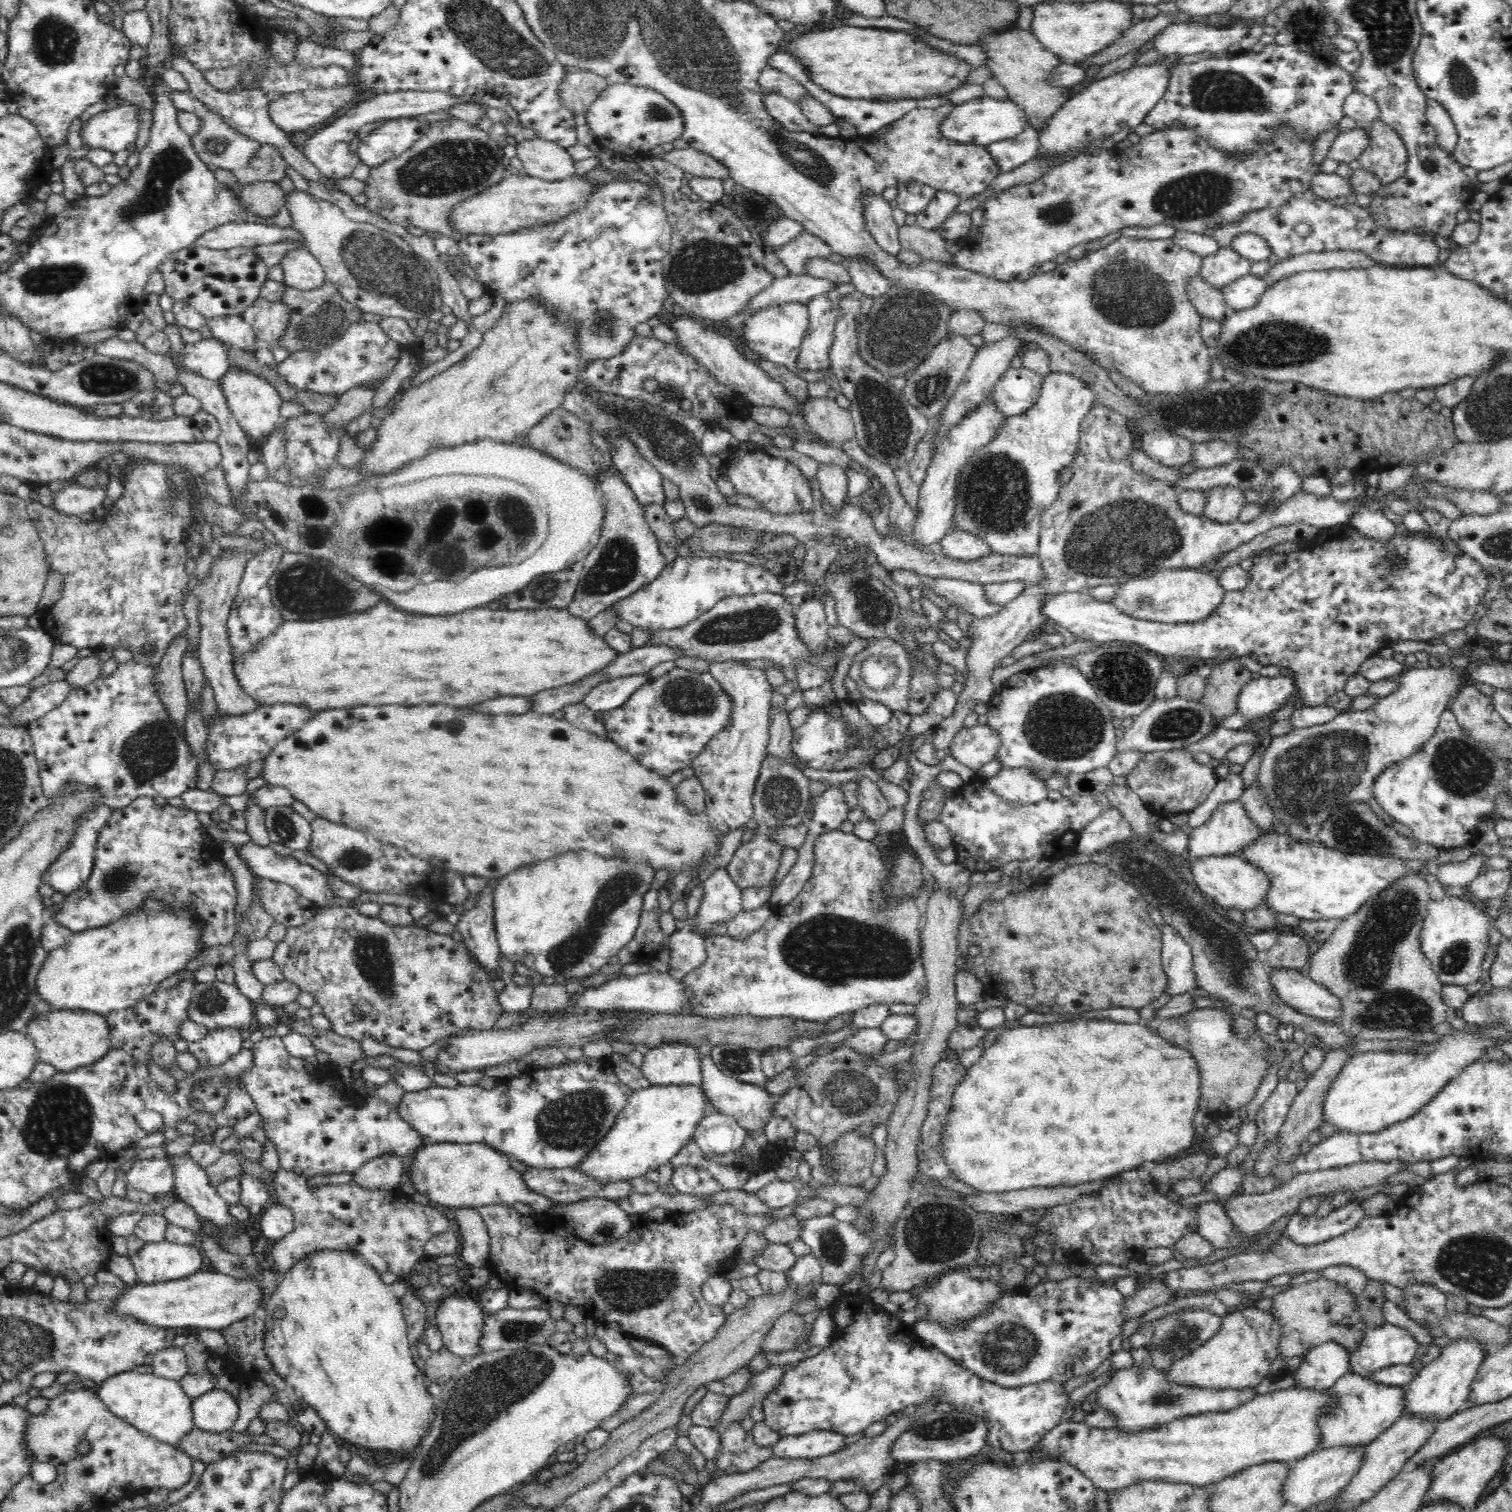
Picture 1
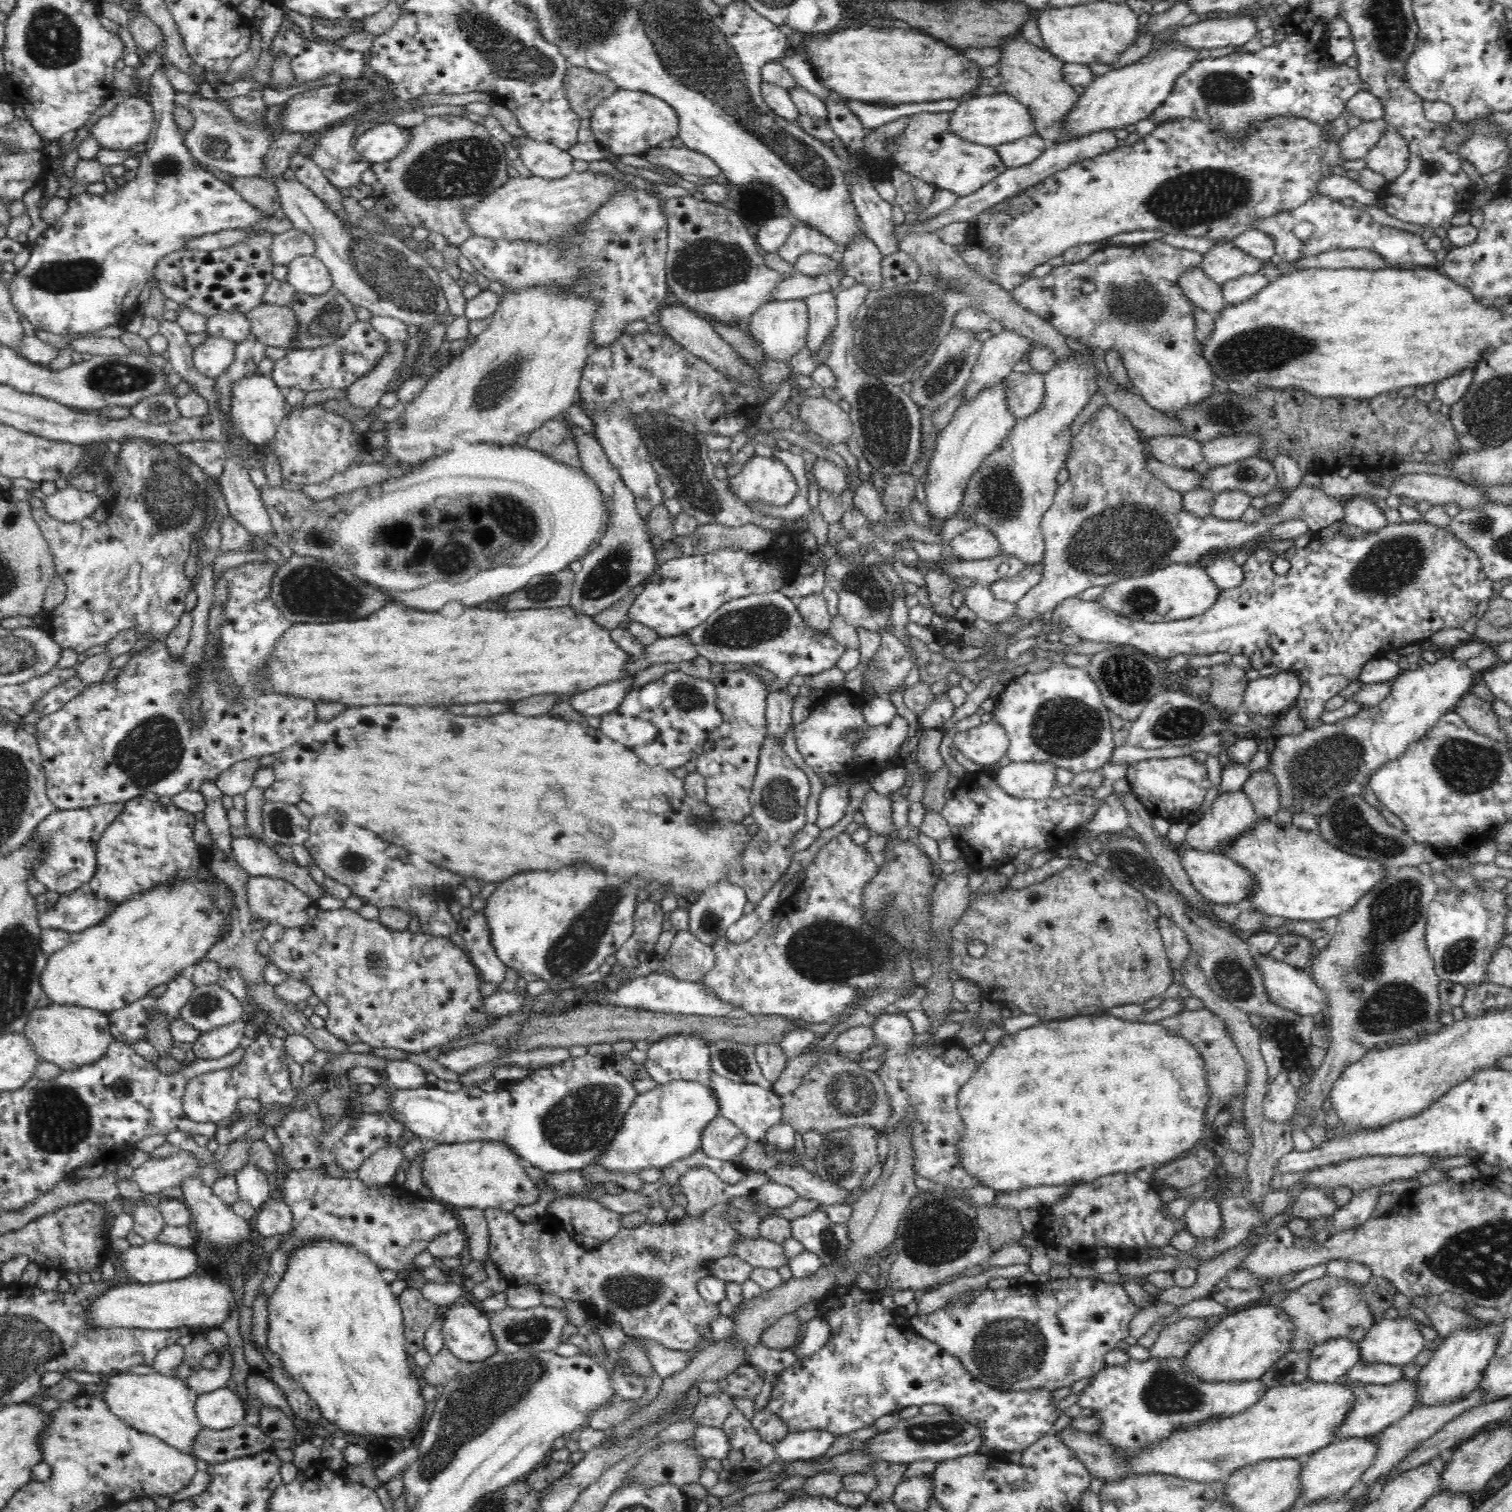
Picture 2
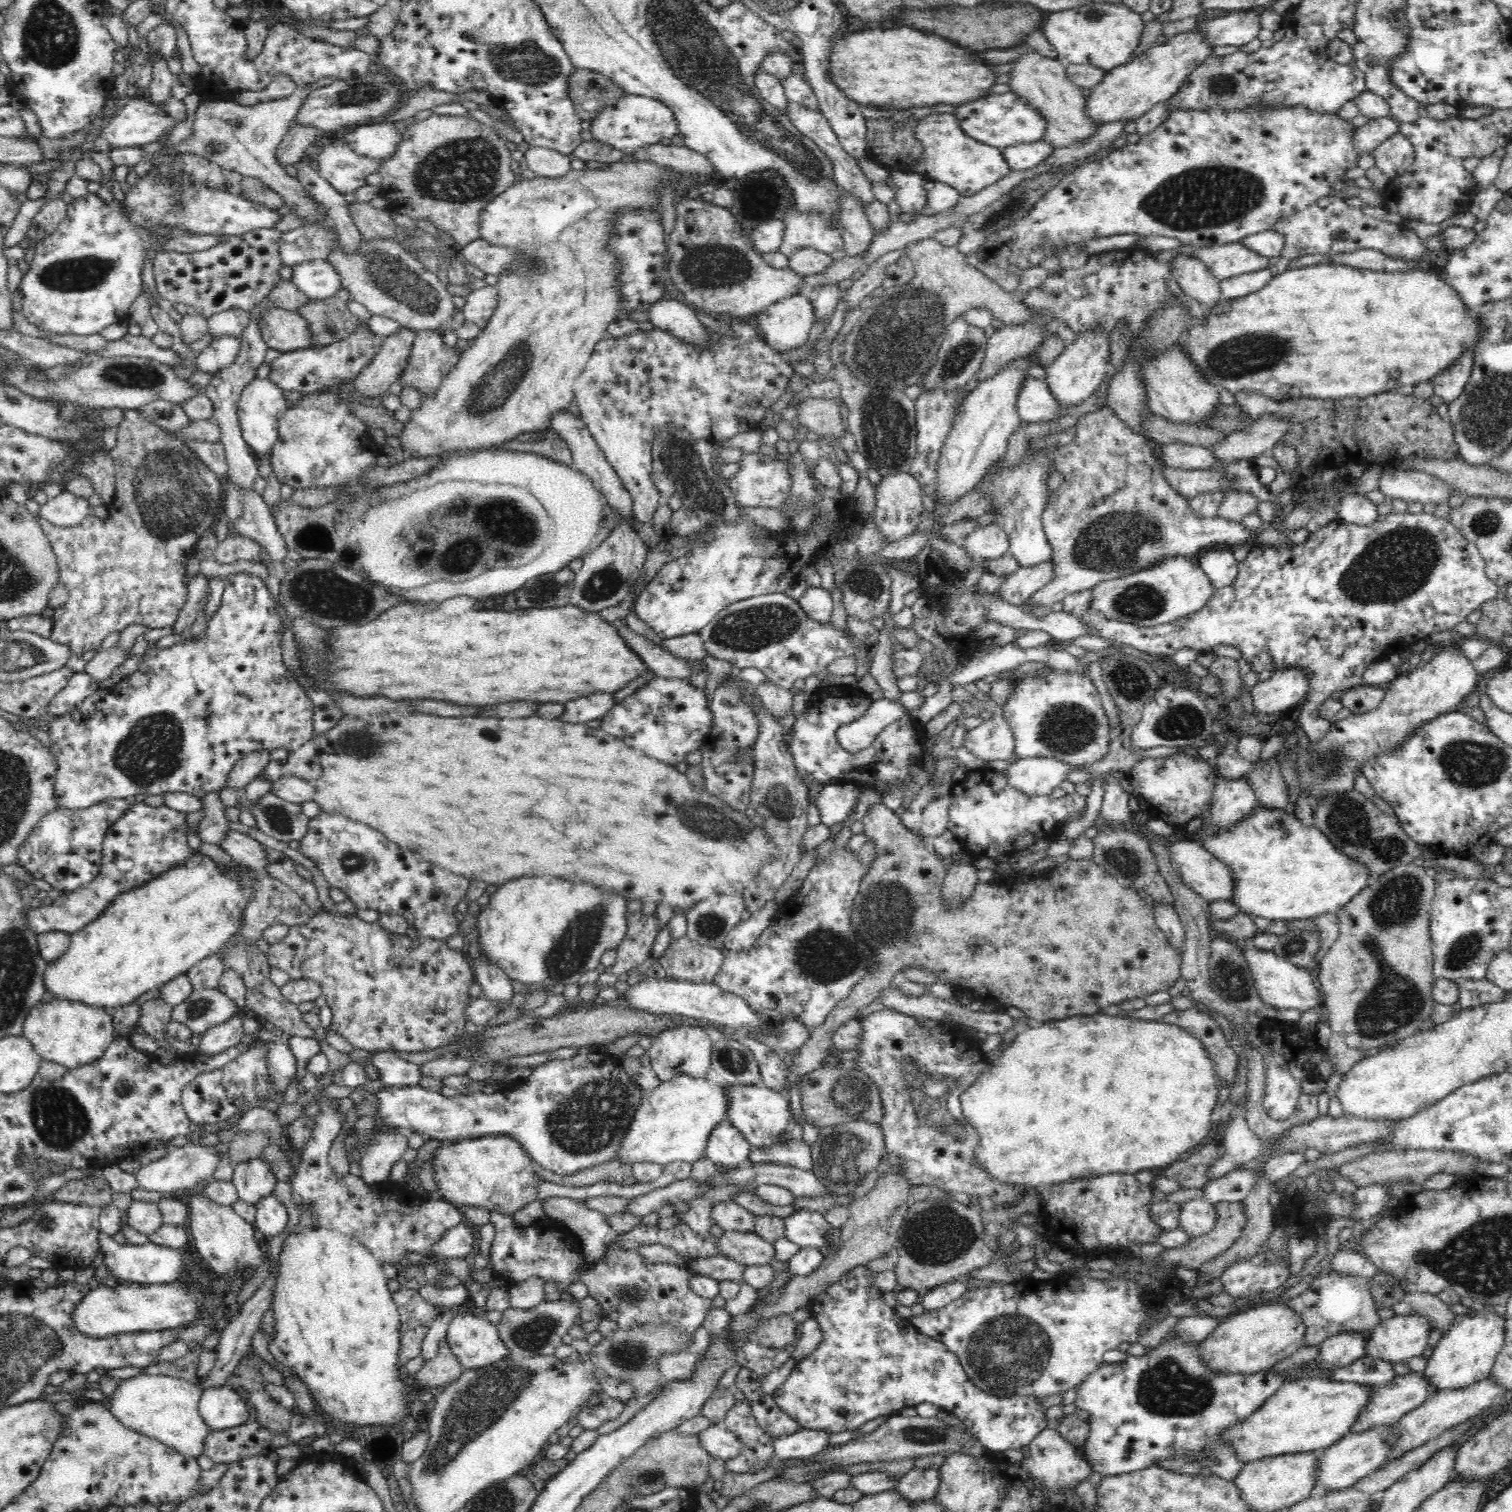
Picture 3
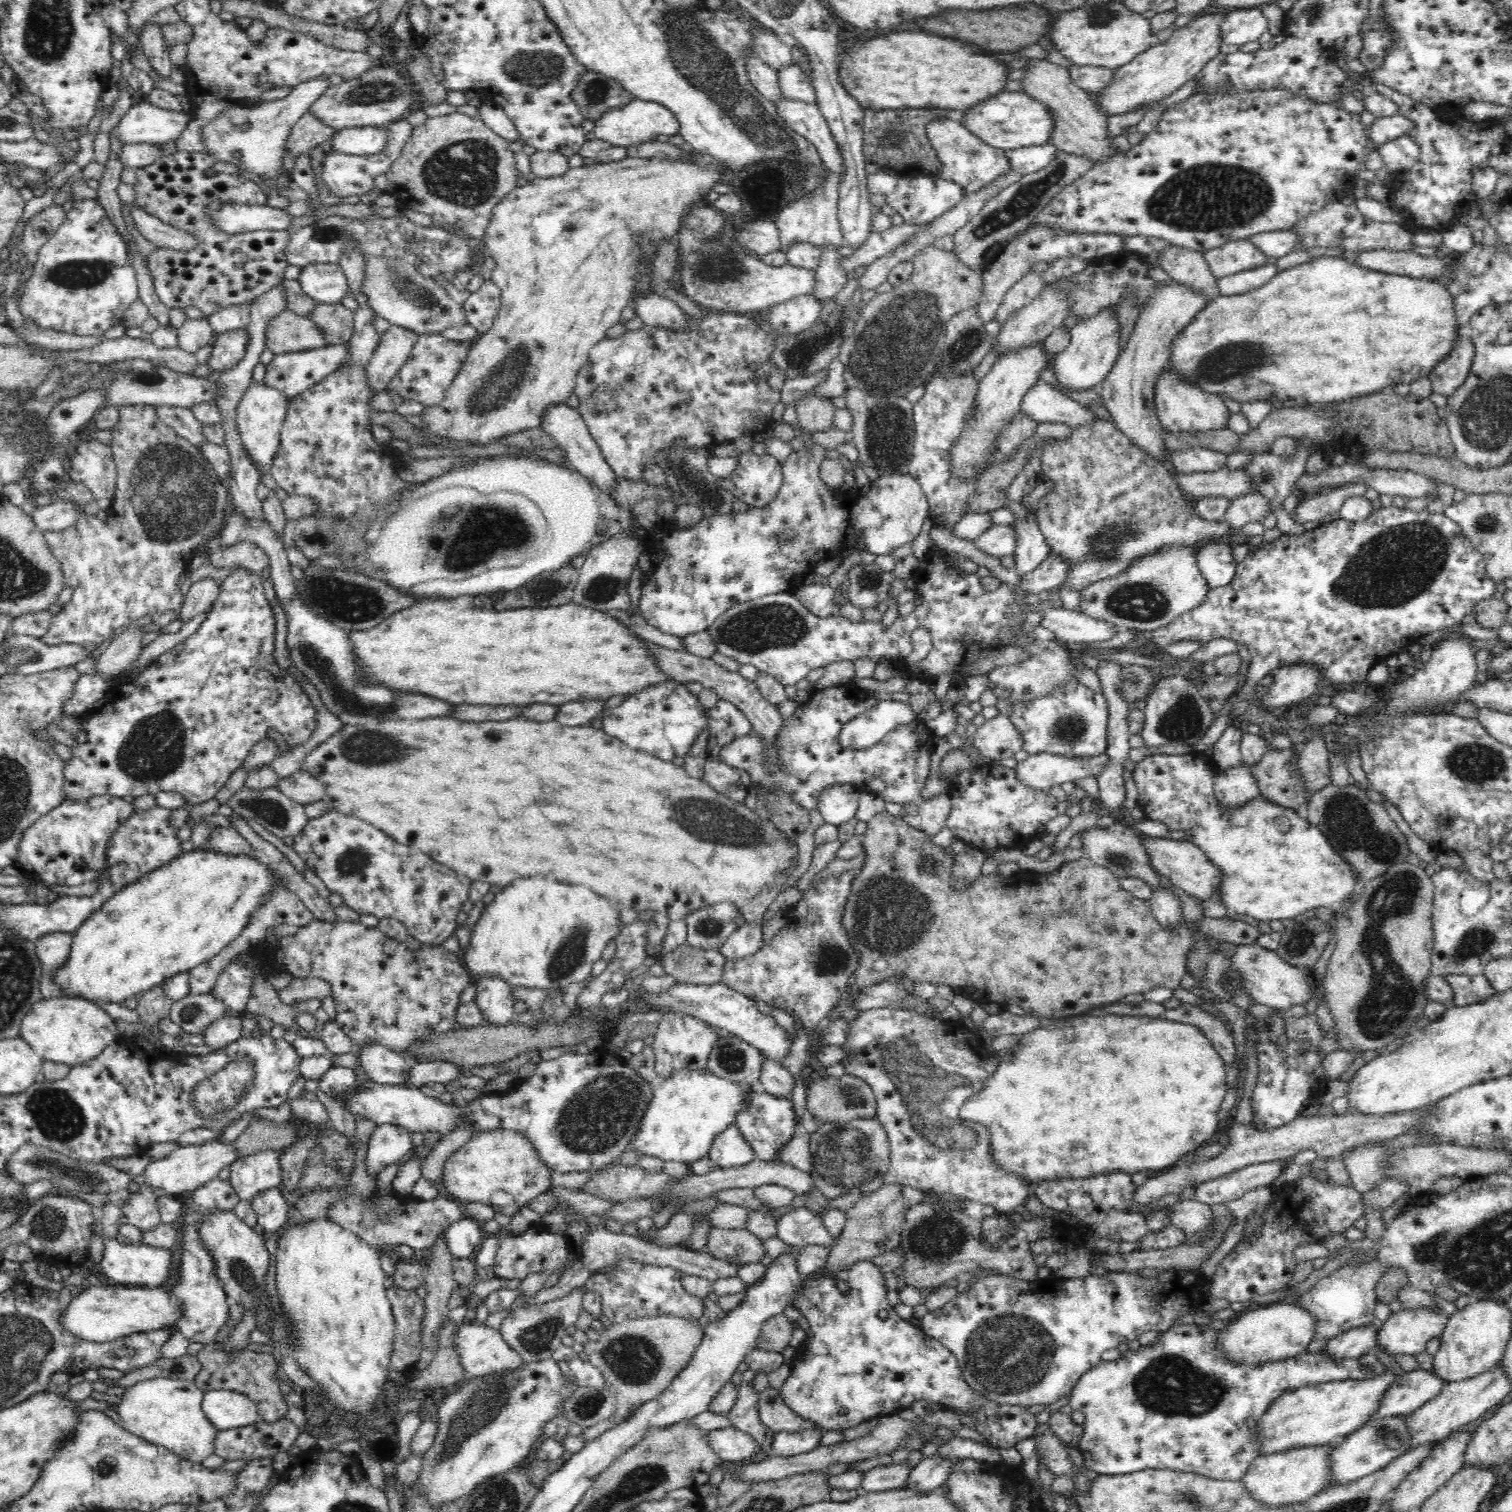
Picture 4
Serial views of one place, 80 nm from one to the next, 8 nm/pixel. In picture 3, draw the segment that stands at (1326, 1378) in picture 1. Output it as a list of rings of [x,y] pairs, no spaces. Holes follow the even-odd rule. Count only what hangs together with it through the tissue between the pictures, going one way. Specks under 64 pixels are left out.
[[[1344,1332],[1328,1337],[1320,1347],[1319,1358],[1329,1368],[1340,1368],[1367,1354],[1369,1334]]]

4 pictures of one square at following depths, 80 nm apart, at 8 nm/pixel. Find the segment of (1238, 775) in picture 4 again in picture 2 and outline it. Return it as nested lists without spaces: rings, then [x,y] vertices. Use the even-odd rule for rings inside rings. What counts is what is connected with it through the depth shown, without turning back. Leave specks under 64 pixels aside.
[[[1242,788],[1238,790],[1220,790],[1218,796],[1213,801],[1207,813],[1204,814],[1197,823],[1192,824],[1186,832],[1186,843],[1196,850],[1213,851],[1220,846],[1220,844],[1228,844],[1230,840],[1238,838],[1242,832],[1248,830],[1248,826],[1254,824],[1256,820],[1256,809],[1251,803],[1248,795],[1245,794]]]

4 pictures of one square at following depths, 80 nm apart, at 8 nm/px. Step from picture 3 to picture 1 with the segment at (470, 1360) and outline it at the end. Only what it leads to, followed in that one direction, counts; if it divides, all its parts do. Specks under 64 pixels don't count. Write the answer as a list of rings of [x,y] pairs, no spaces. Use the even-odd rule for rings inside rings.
[[[449,1296],[440,1302],[435,1315],[443,1344],[452,1354],[468,1359],[484,1353],[481,1338],[487,1313],[472,1298]]]

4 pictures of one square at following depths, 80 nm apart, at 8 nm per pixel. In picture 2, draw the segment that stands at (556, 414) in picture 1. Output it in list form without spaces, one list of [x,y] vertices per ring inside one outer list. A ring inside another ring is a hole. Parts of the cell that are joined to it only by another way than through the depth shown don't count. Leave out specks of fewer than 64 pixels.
[[[562,414],[549,420],[541,429],[536,429],[529,436],[522,438],[522,442],[517,445],[540,452],[568,467],[579,469],[581,463],[578,459],[578,450],[575,438],[564,421],[566,416]]]

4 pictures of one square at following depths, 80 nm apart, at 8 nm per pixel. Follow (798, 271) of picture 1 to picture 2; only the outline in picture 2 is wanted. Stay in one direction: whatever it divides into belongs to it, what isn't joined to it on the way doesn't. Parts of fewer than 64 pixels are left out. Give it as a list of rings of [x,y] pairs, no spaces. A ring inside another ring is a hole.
[[[797,220],[792,224],[793,232],[788,236],[786,243],[779,248],[779,255],[790,264],[796,262],[796,258],[806,252],[824,254],[830,256],[840,250],[828,235],[820,233],[817,228],[807,222]]]

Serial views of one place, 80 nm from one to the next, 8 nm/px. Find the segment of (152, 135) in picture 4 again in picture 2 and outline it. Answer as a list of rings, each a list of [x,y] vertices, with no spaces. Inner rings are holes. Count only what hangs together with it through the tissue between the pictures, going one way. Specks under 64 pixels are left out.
[[[132,97],[121,104],[118,104],[114,111],[108,116],[102,117],[92,126],[92,136],[99,142],[101,149],[128,150],[136,144],[147,142],[155,125],[155,116],[152,106],[139,97]]]

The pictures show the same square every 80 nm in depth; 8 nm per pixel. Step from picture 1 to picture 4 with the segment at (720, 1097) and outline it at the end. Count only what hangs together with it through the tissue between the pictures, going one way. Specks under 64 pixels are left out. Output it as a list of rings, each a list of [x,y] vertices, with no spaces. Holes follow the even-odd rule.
[[[752,1091],[749,1105],[747,1109],[738,1113],[735,1125],[753,1148],[756,1159],[764,1162],[782,1163],[779,1154],[794,1136],[794,1128],[798,1124],[797,1117],[791,1098],[774,1097],[766,1091],[763,1093]]]

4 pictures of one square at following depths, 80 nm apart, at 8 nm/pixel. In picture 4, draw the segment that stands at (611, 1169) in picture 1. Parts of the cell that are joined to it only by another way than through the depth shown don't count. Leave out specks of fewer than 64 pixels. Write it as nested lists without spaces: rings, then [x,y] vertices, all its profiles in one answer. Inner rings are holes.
[[[687,1067],[675,1071],[655,1086],[652,1100],[630,1145],[640,1154],[657,1156],[666,1163],[700,1160],[709,1154],[714,1139],[735,1124],[739,1112],[747,1109],[752,1091],[751,1086],[722,1078],[708,1068]]]

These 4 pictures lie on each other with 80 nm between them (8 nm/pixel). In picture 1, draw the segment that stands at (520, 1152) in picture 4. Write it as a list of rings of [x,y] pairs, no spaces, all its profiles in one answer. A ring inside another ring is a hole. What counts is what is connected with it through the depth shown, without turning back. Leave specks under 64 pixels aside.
[[[434,1143],[422,1146],[415,1154],[411,1168],[407,1170],[411,1175],[414,1188],[425,1192],[434,1205],[442,1205],[448,1208],[482,1208],[487,1205],[508,1205],[510,1208],[517,1202],[532,1206],[535,1213],[551,1213],[555,1202],[543,1195],[531,1191],[523,1180],[523,1174],[518,1172],[511,1162],[509,1156],[484,1143]]]

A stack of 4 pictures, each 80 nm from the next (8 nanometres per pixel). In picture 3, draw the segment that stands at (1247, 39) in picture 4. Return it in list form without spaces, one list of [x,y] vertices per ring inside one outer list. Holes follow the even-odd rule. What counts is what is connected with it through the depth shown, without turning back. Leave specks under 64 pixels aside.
[[[1259,9],[1230,11],[1226,16],[1204,24],[1205,38],[1213,46],[1244,46],[1258,38],[1261,29]]]

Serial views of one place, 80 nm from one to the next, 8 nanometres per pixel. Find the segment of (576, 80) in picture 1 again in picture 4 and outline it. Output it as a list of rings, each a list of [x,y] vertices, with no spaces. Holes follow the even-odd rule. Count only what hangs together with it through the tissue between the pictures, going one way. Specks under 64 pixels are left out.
[[[586,71],[572,94],[572,101],[580,107],[583,118],[592,121],[600,120],[607,112],[622,108],[636,99],[616,79],[594,71]]]

